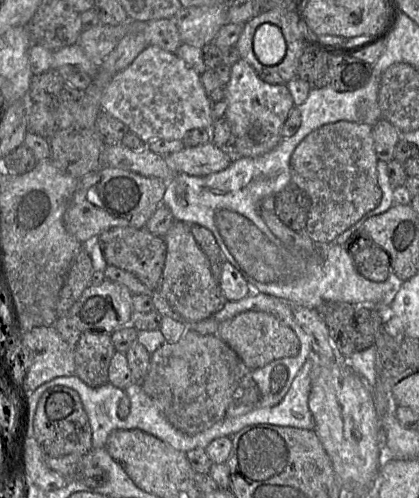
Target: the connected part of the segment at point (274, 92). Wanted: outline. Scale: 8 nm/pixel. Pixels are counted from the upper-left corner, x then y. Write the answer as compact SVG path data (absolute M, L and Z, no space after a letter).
M244 60L230 67L230 80L225 85L226 120L234 136L235 157L263 155L281 141L281 129L295 107L287 85L268 84Z

